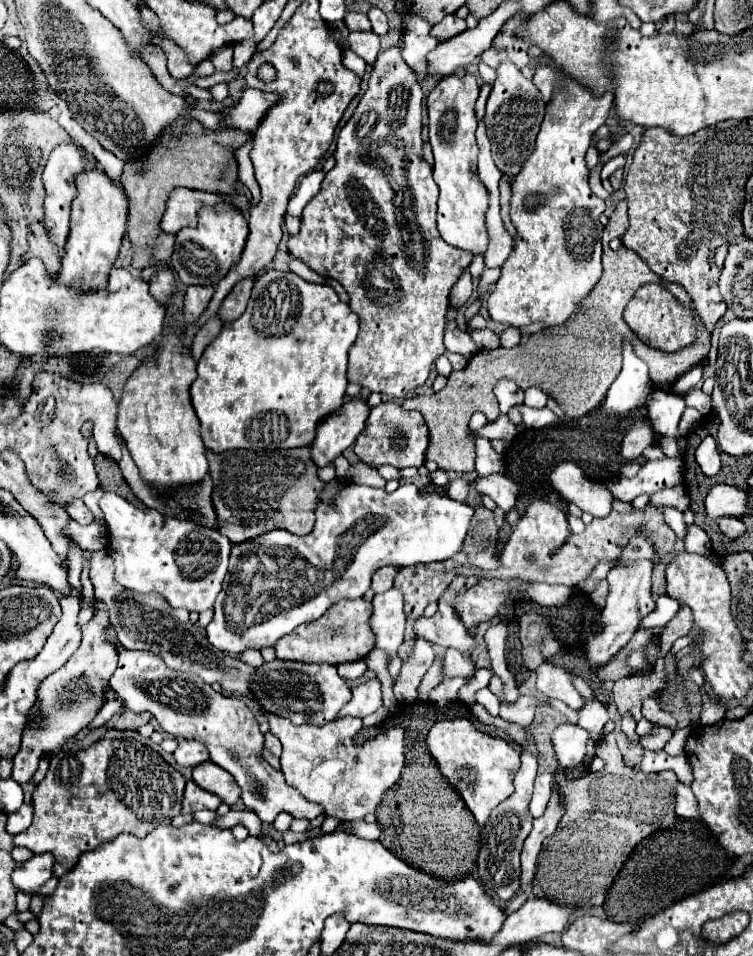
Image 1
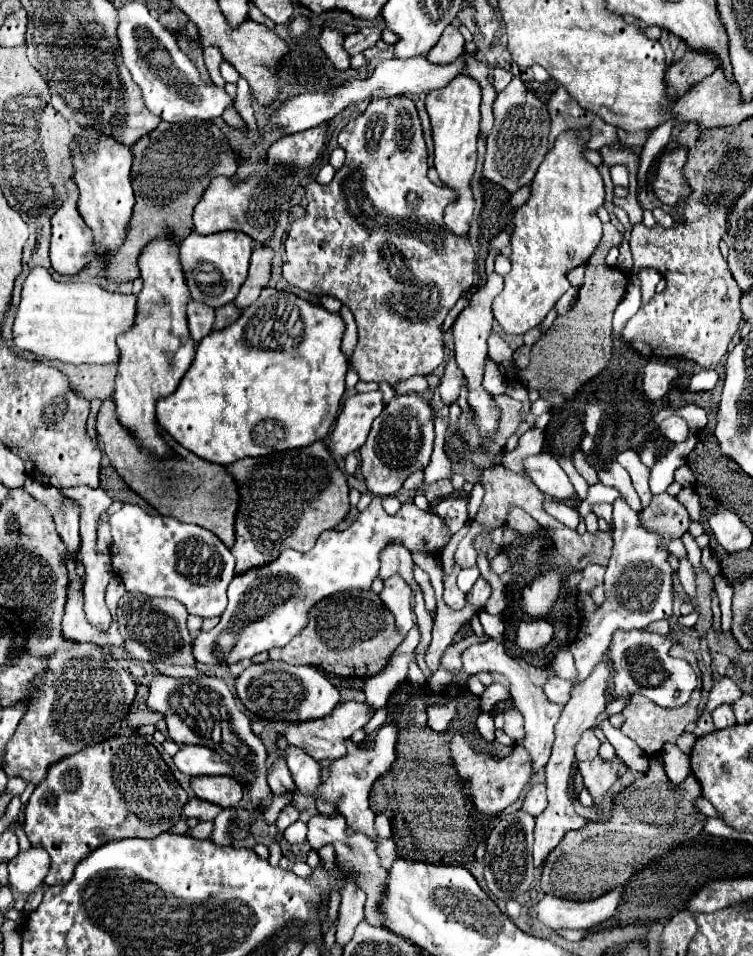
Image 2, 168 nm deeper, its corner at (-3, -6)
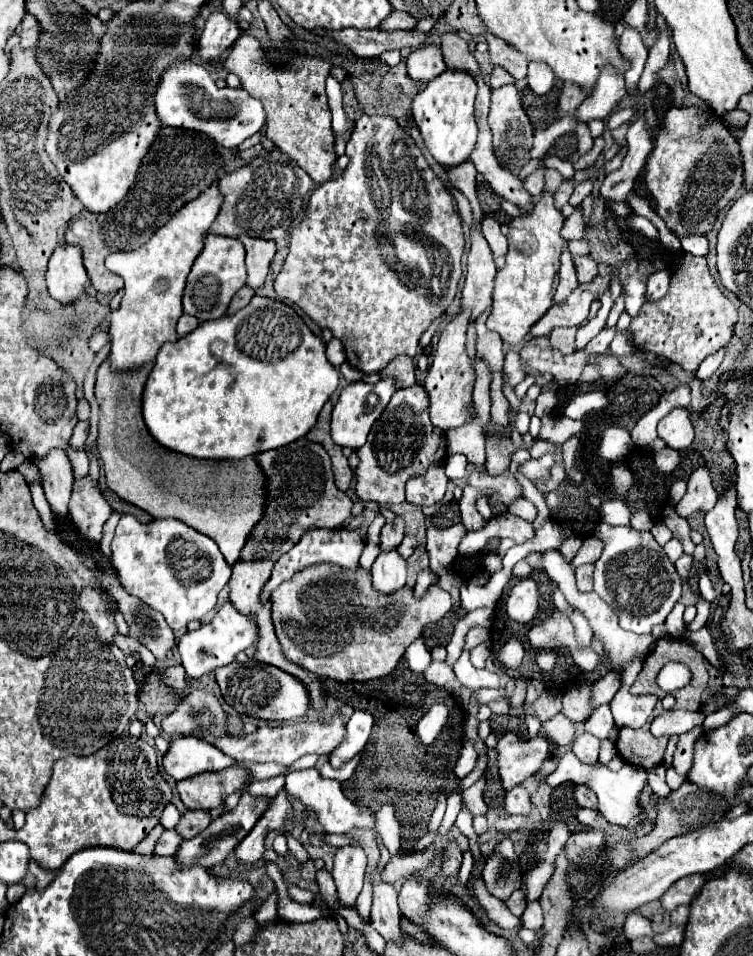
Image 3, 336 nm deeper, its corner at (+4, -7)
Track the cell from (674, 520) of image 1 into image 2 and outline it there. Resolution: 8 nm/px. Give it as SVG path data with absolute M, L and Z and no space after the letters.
M684 535L684 545L686 545L686 553L688 553L688 561L692 563L694 567L694 573L698 573L702 569L702 563L700 563L700 549L694 541L694 537L690 535Z

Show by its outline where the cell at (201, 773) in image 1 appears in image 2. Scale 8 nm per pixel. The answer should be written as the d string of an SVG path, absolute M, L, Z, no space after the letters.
M214 775L214 777L192 777L192 791L196 797L220 807L236 807L242 799L242 787L234 777Z

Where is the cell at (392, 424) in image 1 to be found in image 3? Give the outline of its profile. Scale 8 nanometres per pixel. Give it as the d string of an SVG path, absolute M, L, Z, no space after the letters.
M421 386L397 390L381 418L373 424L365 446L357 450L357 496L377 504L399 504L405 498L405 482L409 476L425 472L431 462L441 462L447 454L445 434L435 428L427 412L427 396Z

